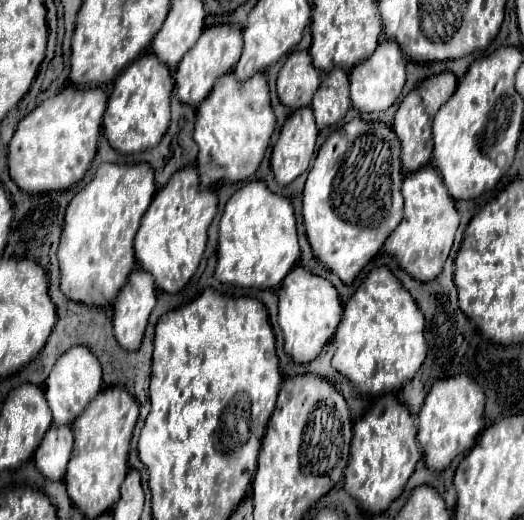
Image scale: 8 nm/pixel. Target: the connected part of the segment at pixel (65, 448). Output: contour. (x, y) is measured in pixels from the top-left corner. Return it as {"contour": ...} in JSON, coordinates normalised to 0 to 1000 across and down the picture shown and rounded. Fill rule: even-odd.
{"contour":[[[97,819],[86,835],[78,858],[67,869],[67,896],[90,923],[116,923],[124,915],[124,896],[135,881],[139,831],[132,819]]]}

